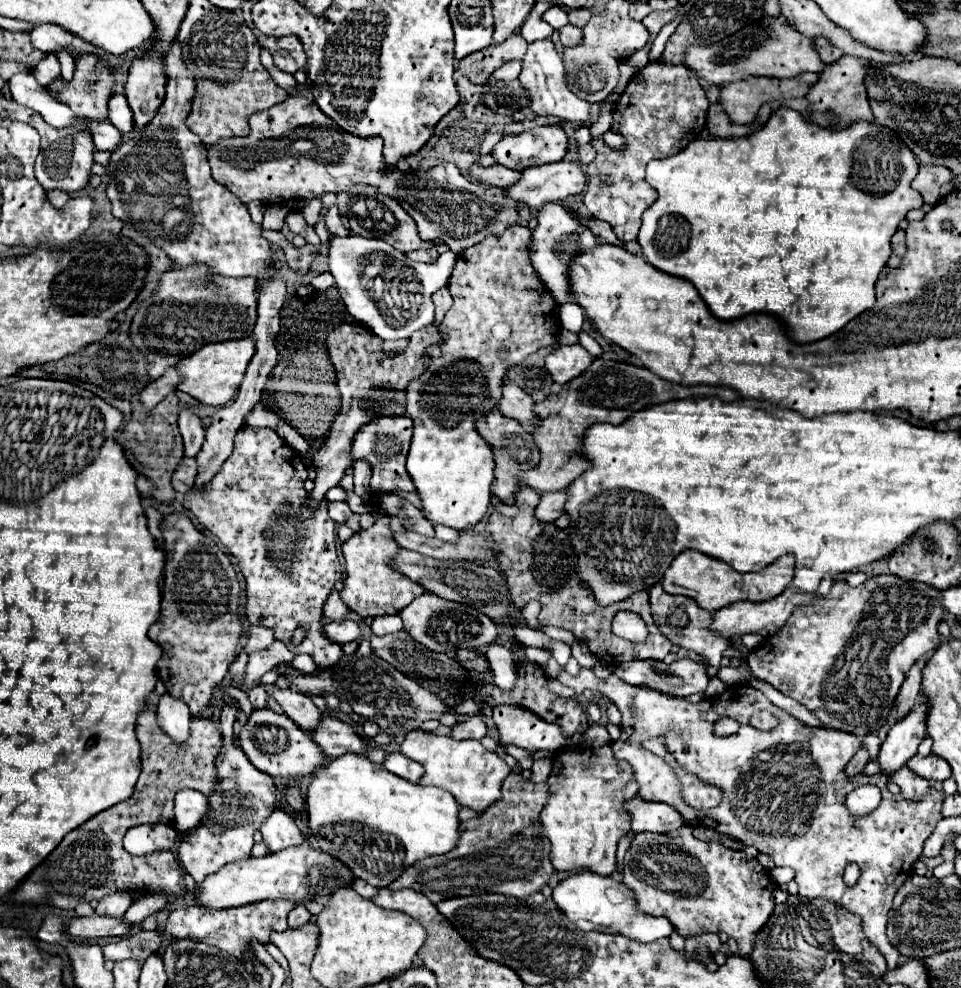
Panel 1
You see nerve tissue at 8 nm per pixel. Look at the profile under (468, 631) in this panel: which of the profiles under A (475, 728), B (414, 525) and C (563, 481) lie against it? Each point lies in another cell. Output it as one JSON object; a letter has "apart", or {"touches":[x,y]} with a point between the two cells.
{"A":"apart","B":"apart","C":"apart"}

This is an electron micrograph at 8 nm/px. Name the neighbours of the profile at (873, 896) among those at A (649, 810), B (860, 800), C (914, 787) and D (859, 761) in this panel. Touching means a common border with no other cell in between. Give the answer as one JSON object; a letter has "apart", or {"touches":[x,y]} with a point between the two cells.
{"A":{"touches":[669,804]},"B":{"touches":[859,815]},"C":{"touches":[915,799]},"D":{"touches":[850,759]}}

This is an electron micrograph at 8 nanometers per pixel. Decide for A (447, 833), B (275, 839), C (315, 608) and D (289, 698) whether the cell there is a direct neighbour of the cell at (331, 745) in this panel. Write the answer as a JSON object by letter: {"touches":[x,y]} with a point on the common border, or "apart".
{"A":{"touches":[347,753]},"B":"apart","C":"apart","D":{"touches":[317,725]}}

